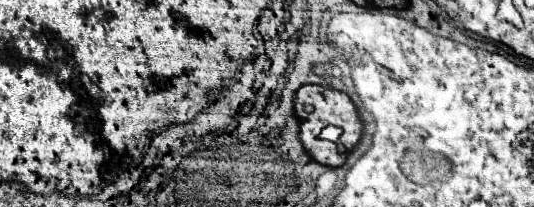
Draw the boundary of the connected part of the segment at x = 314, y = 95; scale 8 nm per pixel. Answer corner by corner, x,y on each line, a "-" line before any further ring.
306,84
298,90
296,94
296,116
300,120
300,140
306,148
306,152
310,152
310,156
314,160
318,160
320,164
328,164
332,168
338,168
346,162
346,156
340,156
338,152
338,146
336,144
330,144
330,142
324,142
320,140
320,130
328,124
332,126
340,126
344,130
342,134
342,144
346,146
346,150
354,150
358,146
358,140
362,136
362,120
358,116
358,110
354,106
354,102
342,94
342,92
336,92
332,88
324,88
324,86
312,86
312,84

